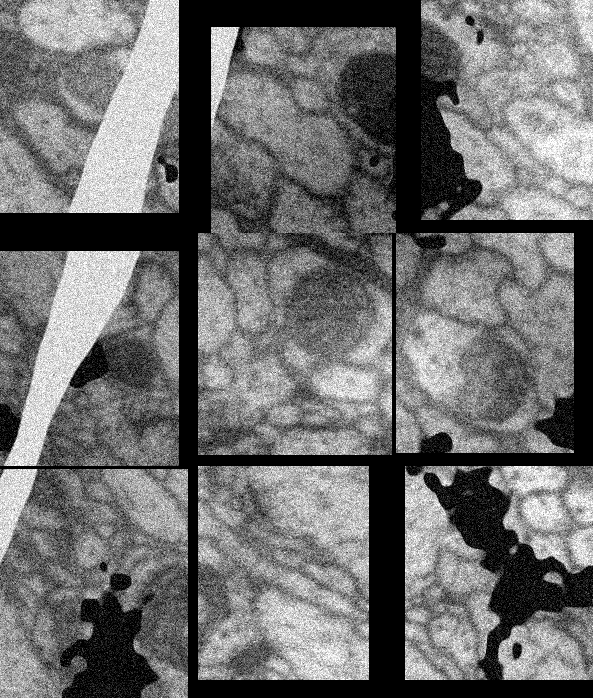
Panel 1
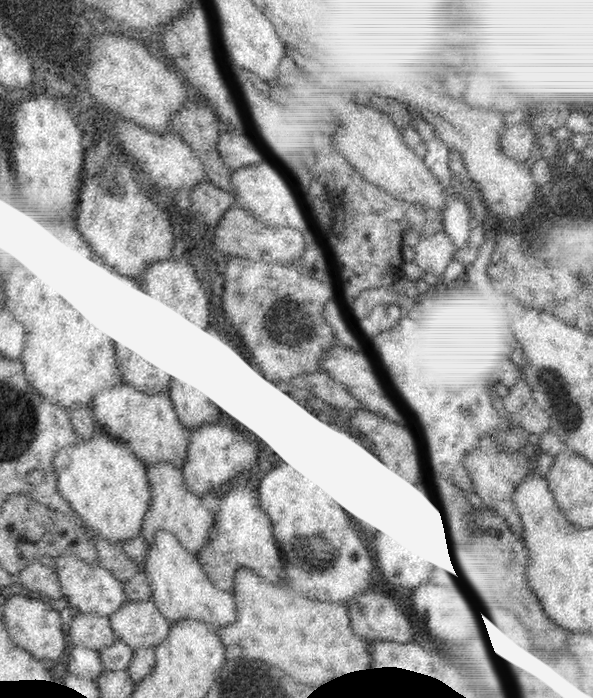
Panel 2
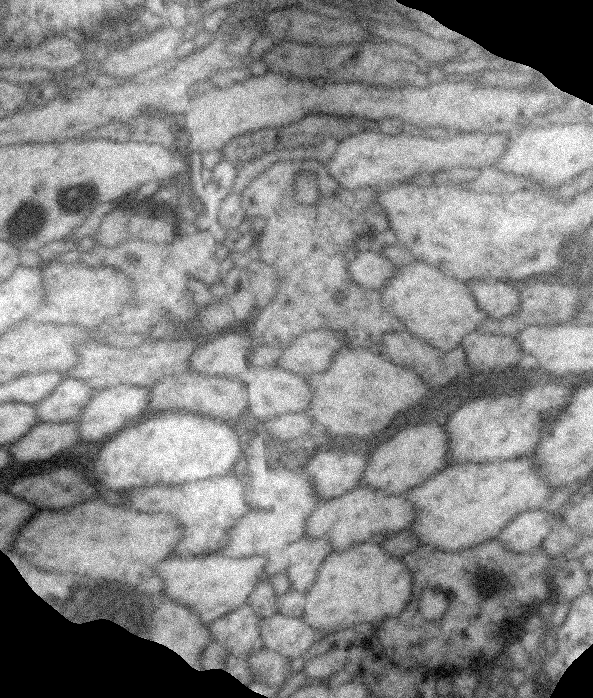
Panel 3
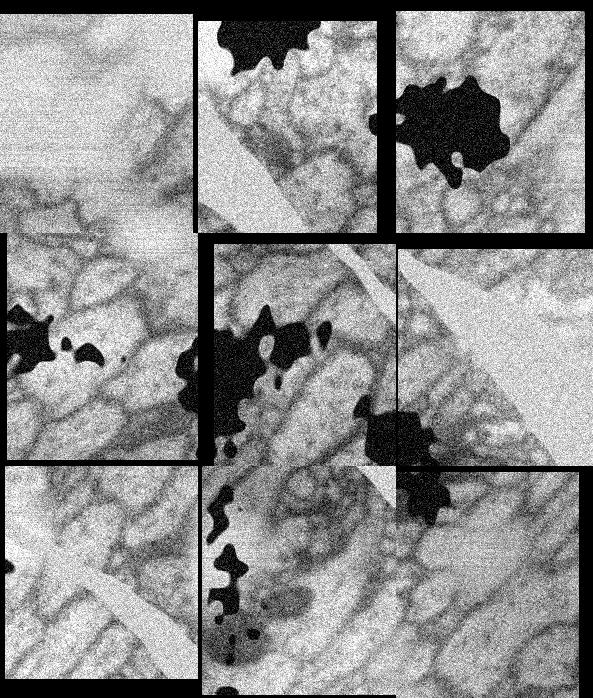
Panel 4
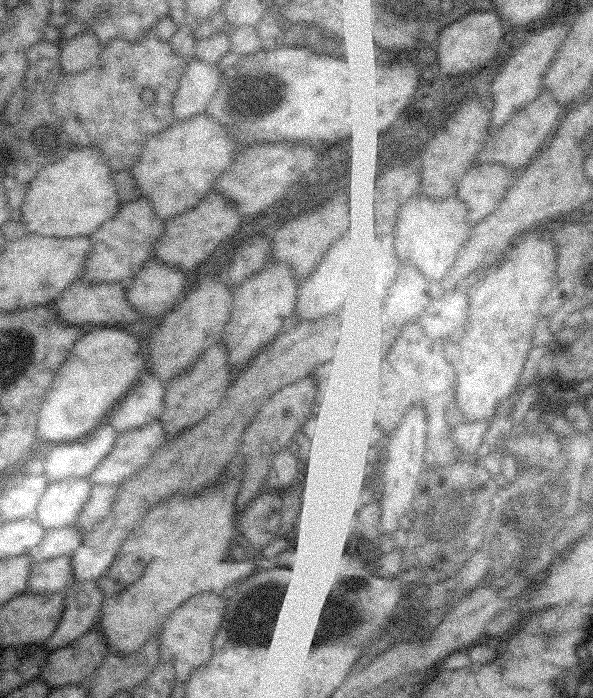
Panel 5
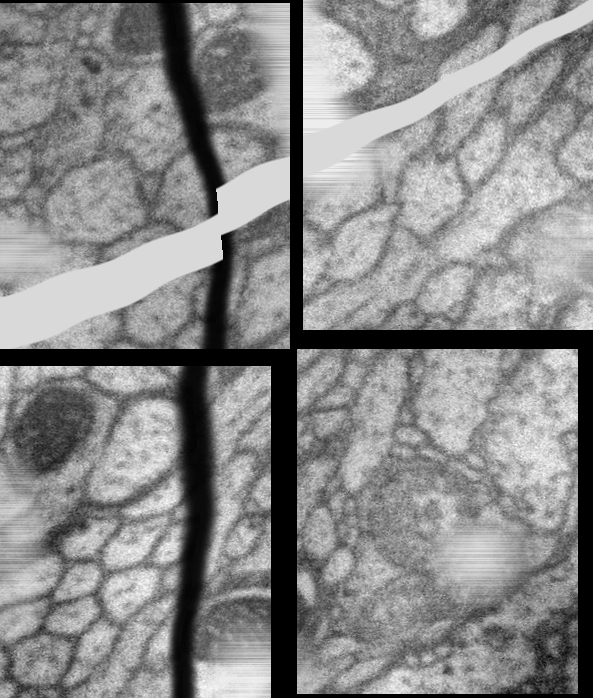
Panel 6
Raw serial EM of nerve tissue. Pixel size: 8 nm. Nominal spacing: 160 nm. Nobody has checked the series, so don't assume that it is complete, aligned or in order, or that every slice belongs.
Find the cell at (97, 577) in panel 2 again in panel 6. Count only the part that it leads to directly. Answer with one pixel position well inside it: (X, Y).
(11, 221)

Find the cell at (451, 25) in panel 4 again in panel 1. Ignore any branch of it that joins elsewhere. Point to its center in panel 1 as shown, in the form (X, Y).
(202, 307)

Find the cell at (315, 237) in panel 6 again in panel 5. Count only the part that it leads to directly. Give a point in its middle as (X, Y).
(263, 303)

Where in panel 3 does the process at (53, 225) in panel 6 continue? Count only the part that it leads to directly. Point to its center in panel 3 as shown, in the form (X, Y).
(364, 585)

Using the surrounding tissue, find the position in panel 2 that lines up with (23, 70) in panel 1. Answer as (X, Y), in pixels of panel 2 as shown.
(95, 71)

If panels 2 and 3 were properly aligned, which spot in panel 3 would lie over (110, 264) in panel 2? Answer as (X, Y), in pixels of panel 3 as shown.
(507, 453)

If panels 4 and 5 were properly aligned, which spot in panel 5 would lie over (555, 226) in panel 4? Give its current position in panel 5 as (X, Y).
(524, 473)

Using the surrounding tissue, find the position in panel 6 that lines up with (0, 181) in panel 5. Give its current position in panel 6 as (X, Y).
(35, 182)

